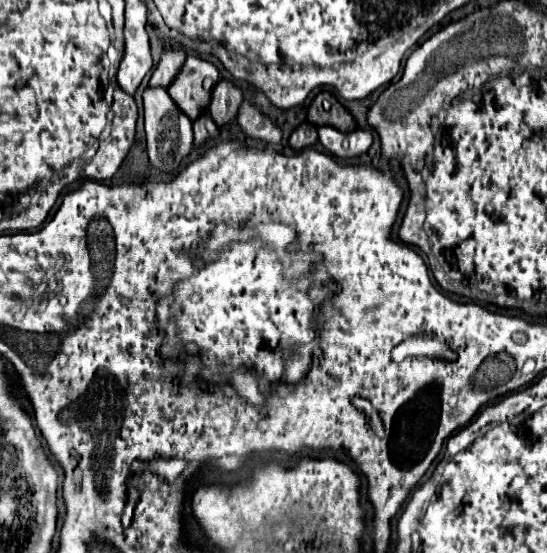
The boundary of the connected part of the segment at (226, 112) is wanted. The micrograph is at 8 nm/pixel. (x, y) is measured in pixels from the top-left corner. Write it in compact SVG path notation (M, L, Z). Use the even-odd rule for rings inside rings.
M222 79L216 85L216 89L212 89L208 113L212 115L216 125L222 127L236 117L240 103L242 103L242 91L232 81Z

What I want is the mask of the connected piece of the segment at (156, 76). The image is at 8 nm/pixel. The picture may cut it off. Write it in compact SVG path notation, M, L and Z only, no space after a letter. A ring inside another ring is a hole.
M166 47L162 51L162 57L160 57L152 77L150 77L150 85L152 87L156 87L156 85L168 87L170 81L174 79L174 75L178 73L178 69L182 67L184 59L186 59L184 49L180 49L180 47Z

